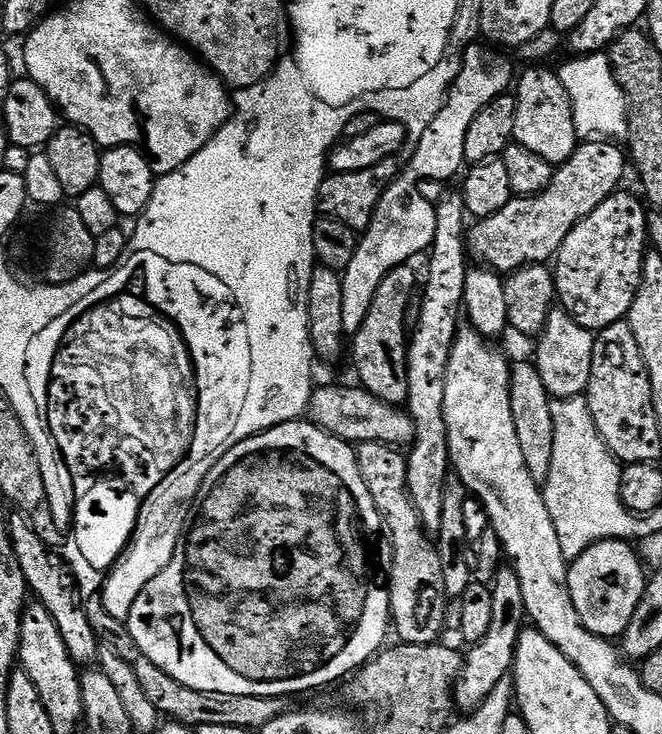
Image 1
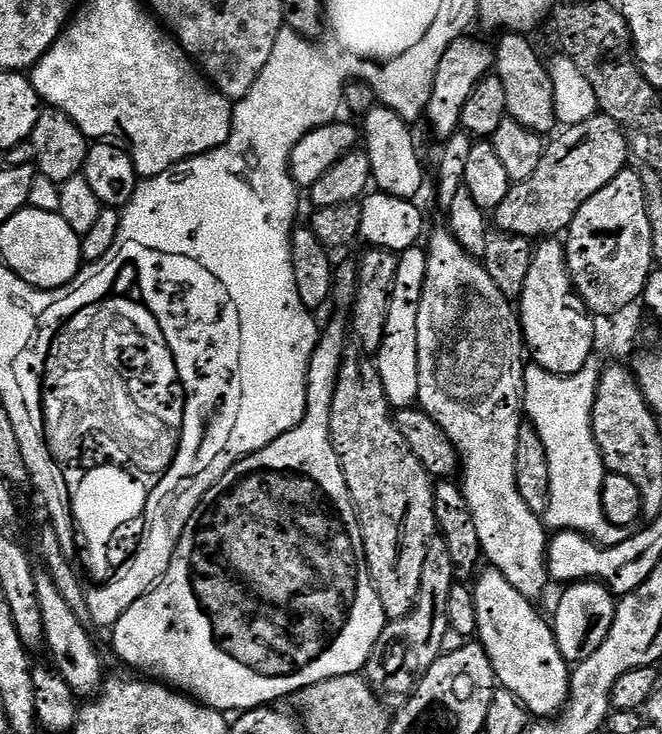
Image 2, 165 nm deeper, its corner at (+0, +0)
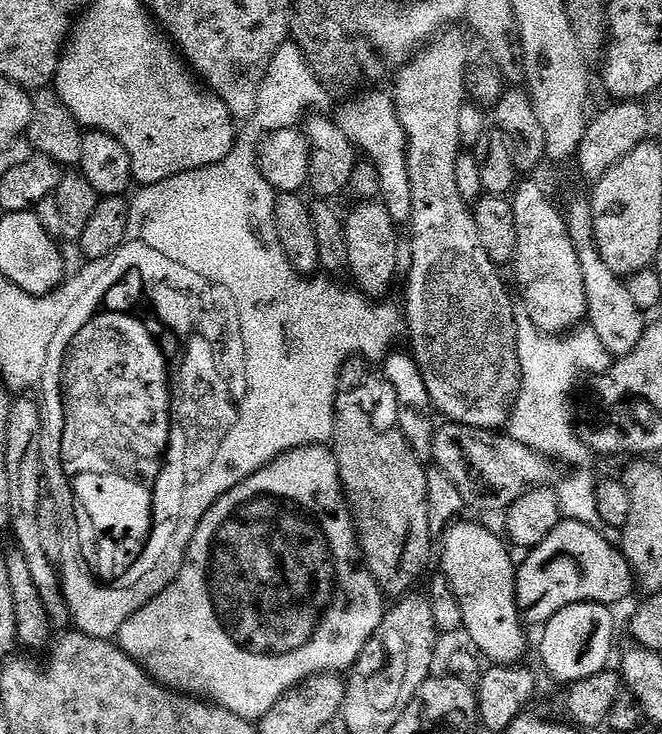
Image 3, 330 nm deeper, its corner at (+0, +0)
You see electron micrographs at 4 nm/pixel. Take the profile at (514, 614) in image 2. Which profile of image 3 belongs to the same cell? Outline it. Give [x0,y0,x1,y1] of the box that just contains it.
[440,522,528,666]

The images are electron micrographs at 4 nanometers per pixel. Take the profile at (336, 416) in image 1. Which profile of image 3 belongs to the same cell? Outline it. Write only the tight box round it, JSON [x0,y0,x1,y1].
[430,423,556,510]

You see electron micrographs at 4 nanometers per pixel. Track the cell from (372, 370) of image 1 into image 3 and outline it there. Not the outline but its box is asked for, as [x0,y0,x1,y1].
[346,202,402,298]

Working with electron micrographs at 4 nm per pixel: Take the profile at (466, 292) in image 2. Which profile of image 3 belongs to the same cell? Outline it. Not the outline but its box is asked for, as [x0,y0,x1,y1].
[394,26,520,430]

